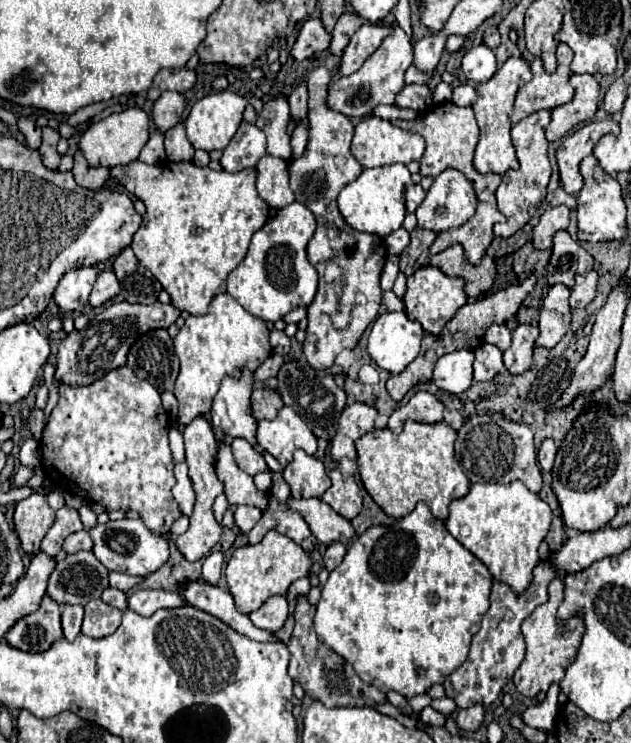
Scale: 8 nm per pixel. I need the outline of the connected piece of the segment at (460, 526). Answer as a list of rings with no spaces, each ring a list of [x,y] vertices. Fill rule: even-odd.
[[[518,480],[510,484],[472,484],[464,498],[450,504],[446,518],[448,532],[488,566],[496,582],[510,586],[518,594],[532,582],[532,570],[540,562],[538,546],[546,538],[550,524],[550,506]]]

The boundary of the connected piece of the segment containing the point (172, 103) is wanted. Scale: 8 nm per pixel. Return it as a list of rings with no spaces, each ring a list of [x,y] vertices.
[[[164,92],[156,102],[154,102],[154,110],[152,110],[152,120],[158,132],[168,132],[170,128],[174,128],[184,112],[186,100],[182,94],[178,92]]]

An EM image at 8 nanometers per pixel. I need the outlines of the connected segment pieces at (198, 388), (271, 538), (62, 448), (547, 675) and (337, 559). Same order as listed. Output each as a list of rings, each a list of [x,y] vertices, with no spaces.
[[[218,294],[210,304],[208,314],[186,318],[184,326],[174,338],[174,350],[180,358],[180,374],[174,386],[174,396],[180,404],[178,420],[184,426],[188,426],[200,414],[208,416],[212,400],[224,376],[240,376],[242,366],[248,366],[254,372],[272,354],[268,340],[268,324],[248,314],[228,294]]]
[[[270,530],[262,538],[262,542],[246,544],[246,546],[240,546],[234,550],[234,554],[226,566],[226,582],[228,582],[230,594],[234,596],[236,608],[244,614],[250,614],[250,612],[258,610],[270,596],[274,596],[274,594],[286,596],[288,586],[294,580],[310,574],[310,566],[312,566],[312,562],[308,558],[308,554],[294,540],[290,540],[288,536],[284,536],[276,530]]]
[[[120,366],[110,370],[104,378],[96,380],[90,386],[72,388],[66,384],[58,384],[60,400],[52,410],[42,440],[42,470],[46,478],[60,486],[64,492],[82,496],[86,502],[96,502],[112,510],[136,510],[142,522],[154,532],[164,534],[170,530],[174,520],[182,516],[174,496],[172,486],[176,478],[172,474],[172,454],[168,446],[168,428],[170,418],[160,402],[160,390],[146,380],[138,380],[136,374],[128,366]]]
[[[556,578],[548,588],[548,594],[550,594],[548,602],[538,606],[532,612],[532,616],[526,618],[522,624],[522,634],[526,640],[526,658],[520,664],[520,668],[516,670],[516,674],[512,676],[512,680],[518,688],[518,692],[524,696],[534,698],[534,696],[538,696],[538,692],[548,692],[548,688],[554,682],[562,680],[564,668],[576,658],[582,634],[584,634],[584,624],[582,624],[580,616],[570,618],[564,626],[556,622],[556,610],[562,602],[562,592],[564,592],[564,584],[560,578]]]
[[[332,542],[326,548],[326,554],[324,554],[324,566],[326,566],[326,570],[334,570],[342,562],[344,554],[346,554],[346,546],[340,544],[340,542]]]

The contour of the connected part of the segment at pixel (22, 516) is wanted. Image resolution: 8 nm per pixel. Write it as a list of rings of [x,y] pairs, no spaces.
[[[34,492],[16,504],[14,526],[20,538],[20,546],[26,554],[36,554],[42,538],[54,524],[54,510],[48,506],[46,496]]]

